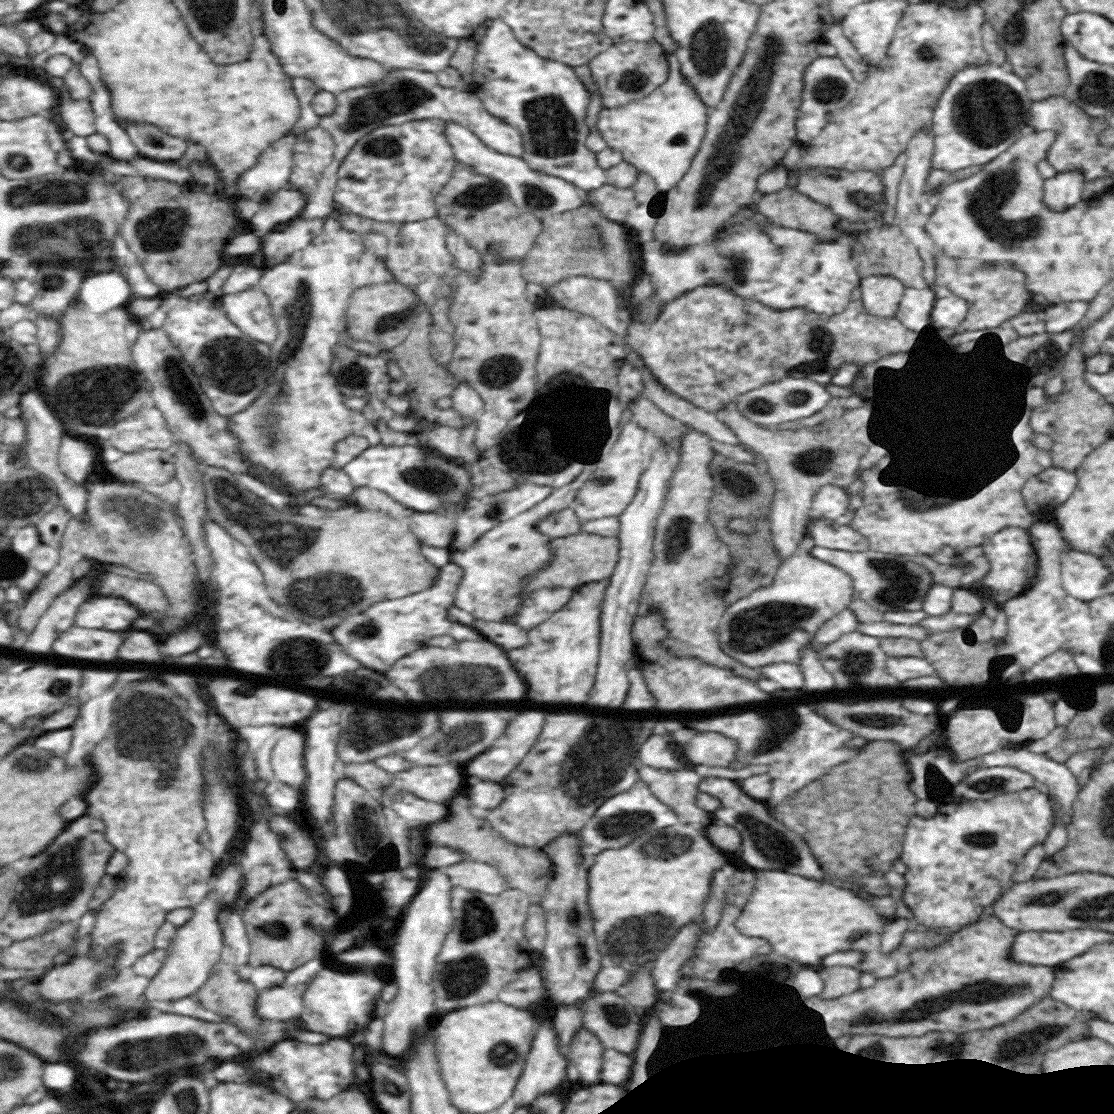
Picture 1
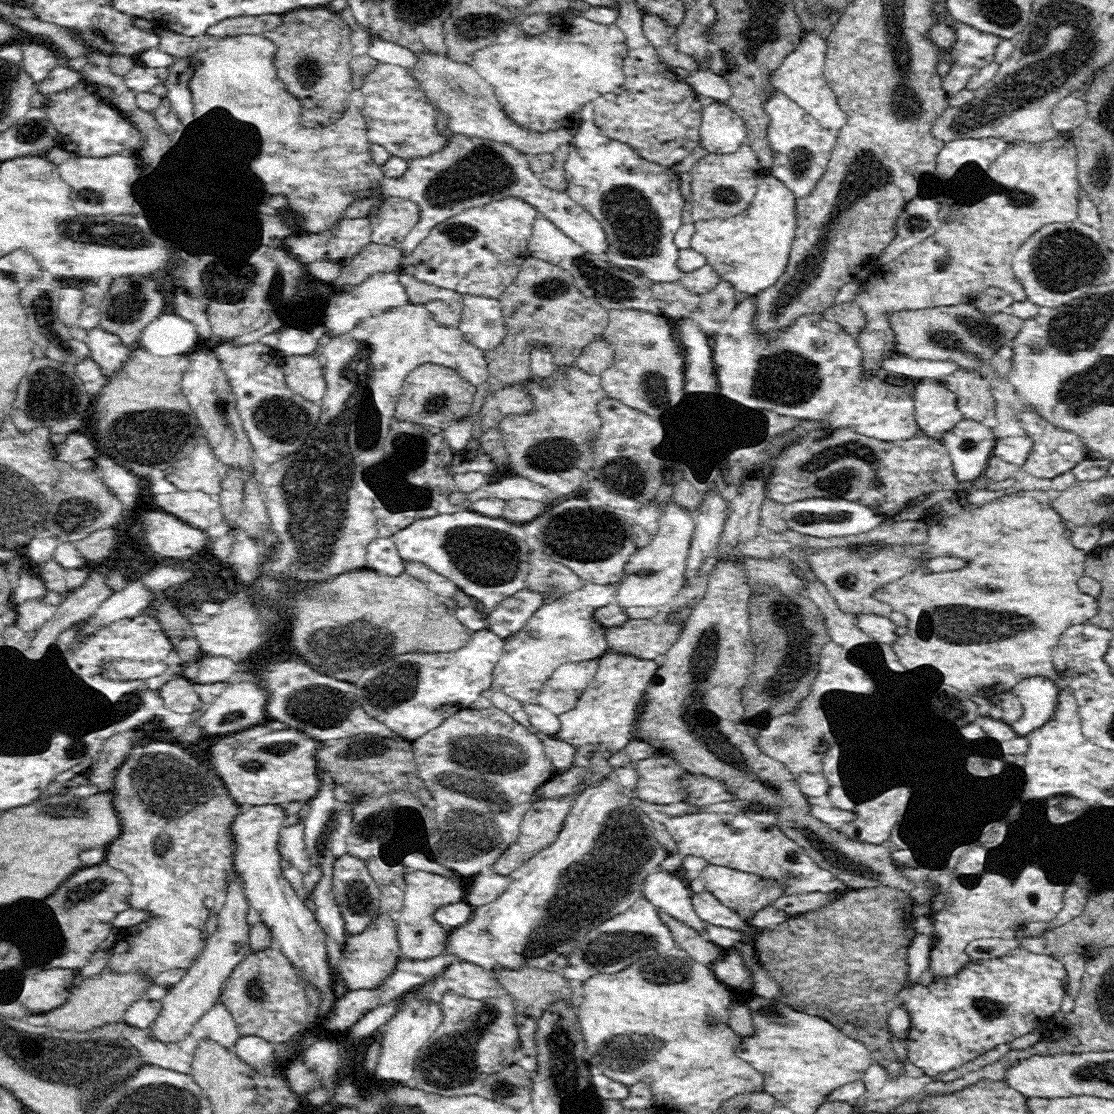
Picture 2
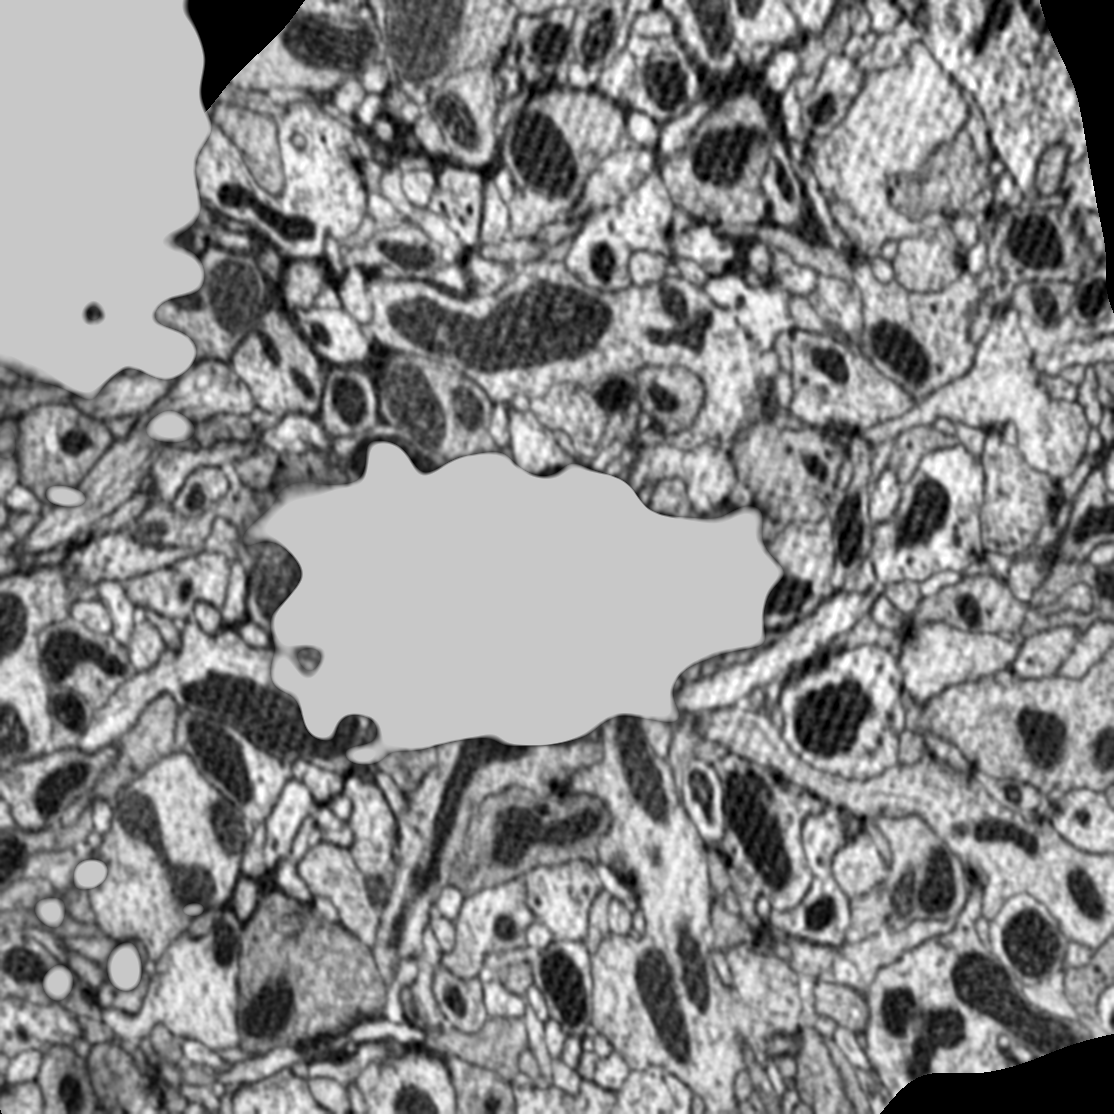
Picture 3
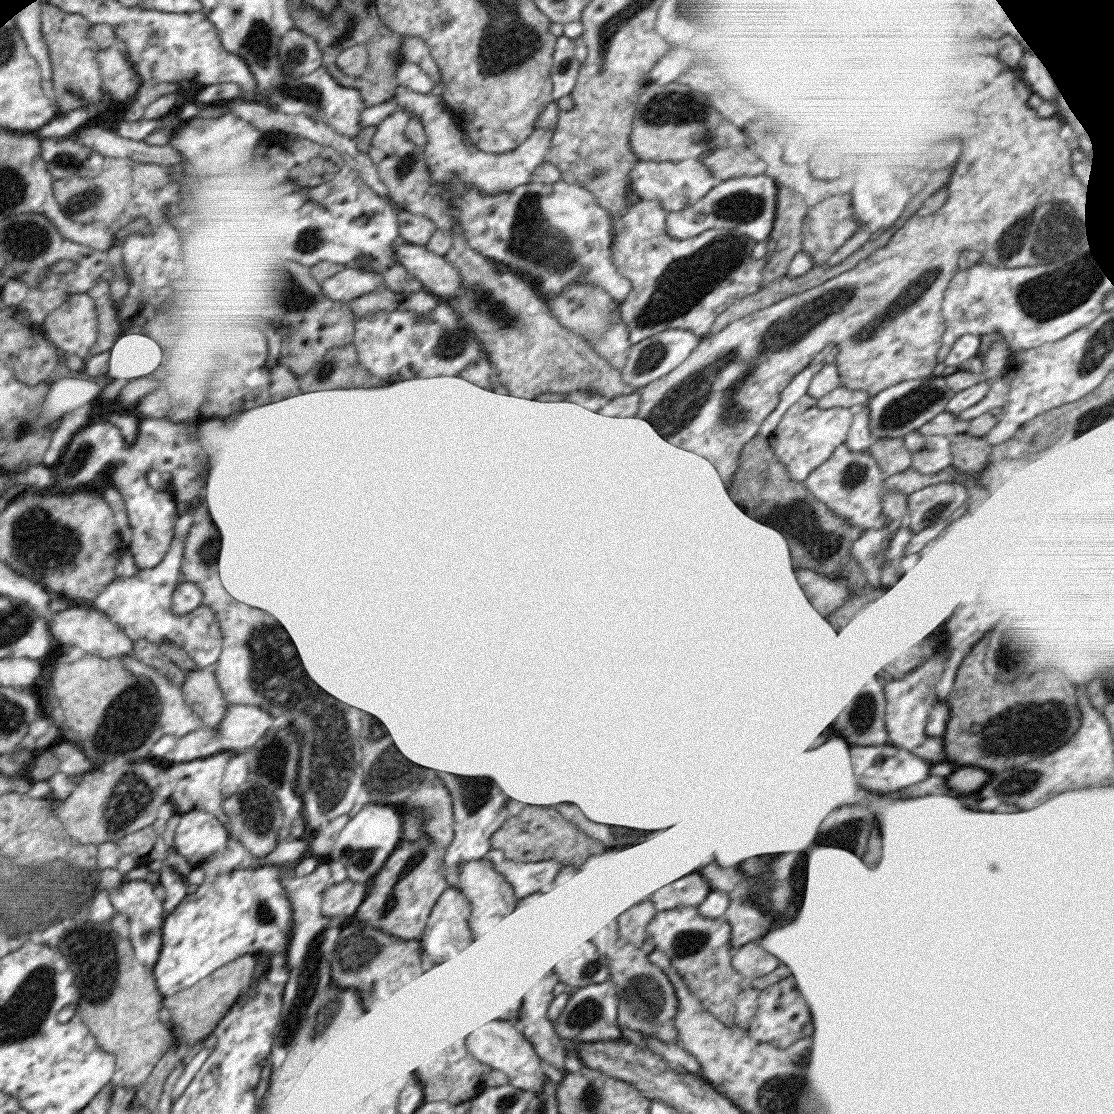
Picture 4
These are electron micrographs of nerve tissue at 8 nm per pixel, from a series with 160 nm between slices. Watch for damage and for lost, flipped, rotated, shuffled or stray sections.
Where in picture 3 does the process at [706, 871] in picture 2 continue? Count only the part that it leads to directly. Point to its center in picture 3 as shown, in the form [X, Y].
[329, 872]

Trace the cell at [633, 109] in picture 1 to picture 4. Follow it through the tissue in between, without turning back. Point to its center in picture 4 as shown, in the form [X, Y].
[447, 152]

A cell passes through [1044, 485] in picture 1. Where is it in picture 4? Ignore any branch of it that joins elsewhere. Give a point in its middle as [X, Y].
[1029, 307]

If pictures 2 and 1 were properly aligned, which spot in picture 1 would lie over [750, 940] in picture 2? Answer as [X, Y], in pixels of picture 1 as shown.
[753, 802]

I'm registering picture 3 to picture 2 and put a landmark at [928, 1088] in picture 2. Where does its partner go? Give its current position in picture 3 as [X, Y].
[208, 1109]

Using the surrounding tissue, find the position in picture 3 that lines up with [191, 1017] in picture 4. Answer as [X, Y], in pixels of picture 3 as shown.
[252, 113]

